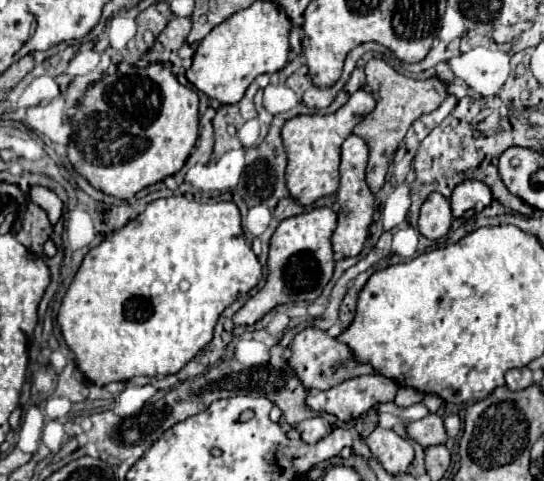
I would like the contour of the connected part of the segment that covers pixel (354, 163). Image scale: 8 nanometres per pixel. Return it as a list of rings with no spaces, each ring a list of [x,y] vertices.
[[[351,134],[343,146],[341,146],[341,184],[339,184],[339,190],[337,190],[337,202],[341,206],[339,210],[339,222],[337,222],[337,228],[333,232],[333,250],[341,256],[357,256],[361,250],[363,250],[363,244],[369,236],[369,226],[373,222],[373,214],[375,214],[375,196],[373,192],[369,190],[367,182],[365,182],[365,166],[367,166],[367,158],[369,158],[369,146],[367,142],[361,138],[361,136],[355,136]]]

